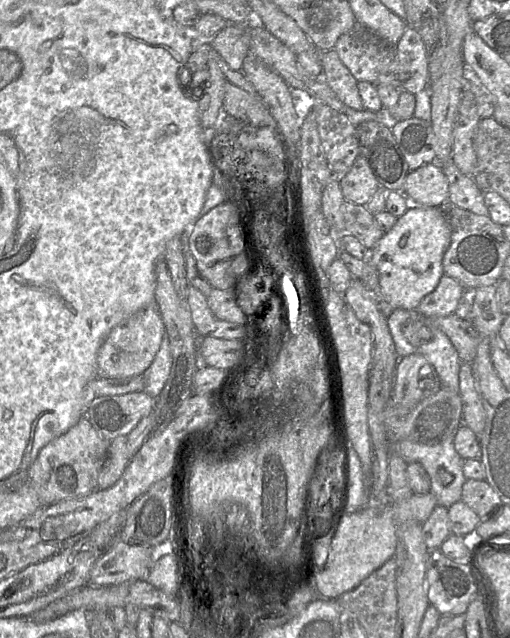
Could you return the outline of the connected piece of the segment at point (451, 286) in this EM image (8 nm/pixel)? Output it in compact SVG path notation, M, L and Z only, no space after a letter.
M444 274L435 290L421 300L416 310L425 318L454 314L464 292L464 286Z

